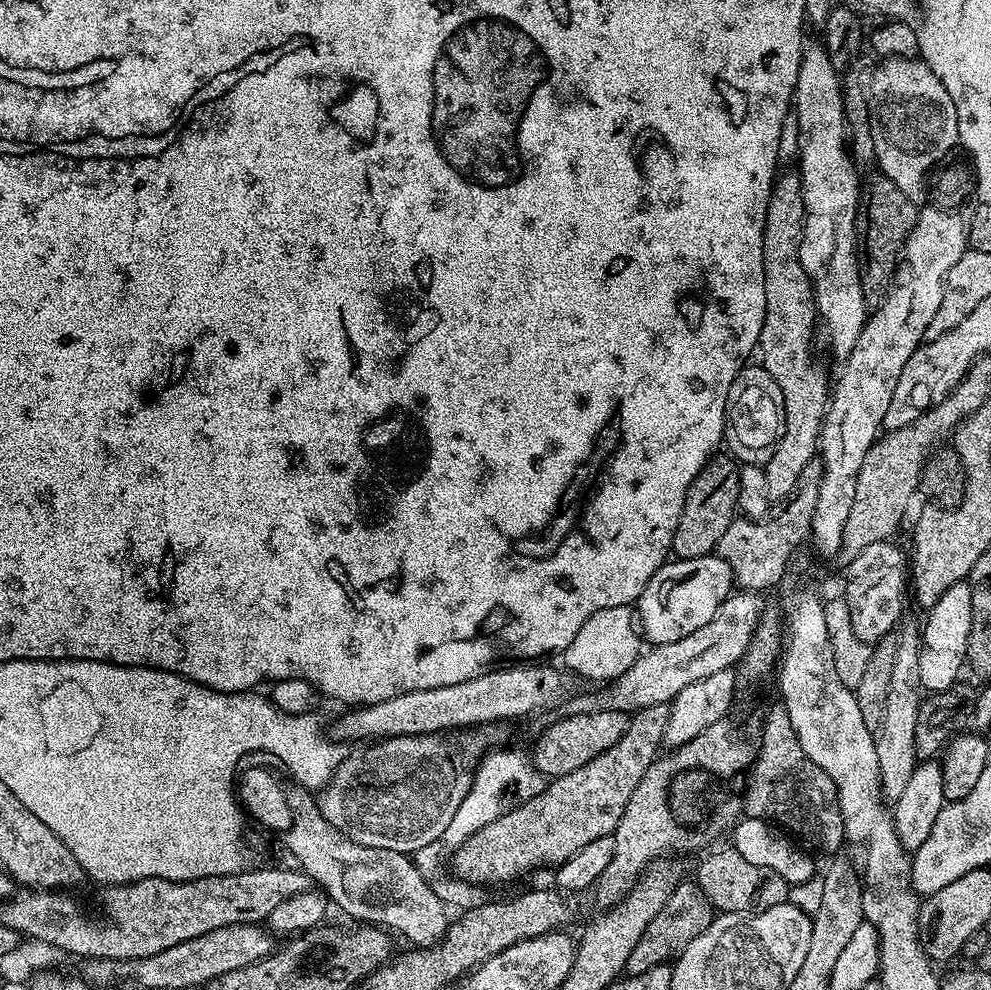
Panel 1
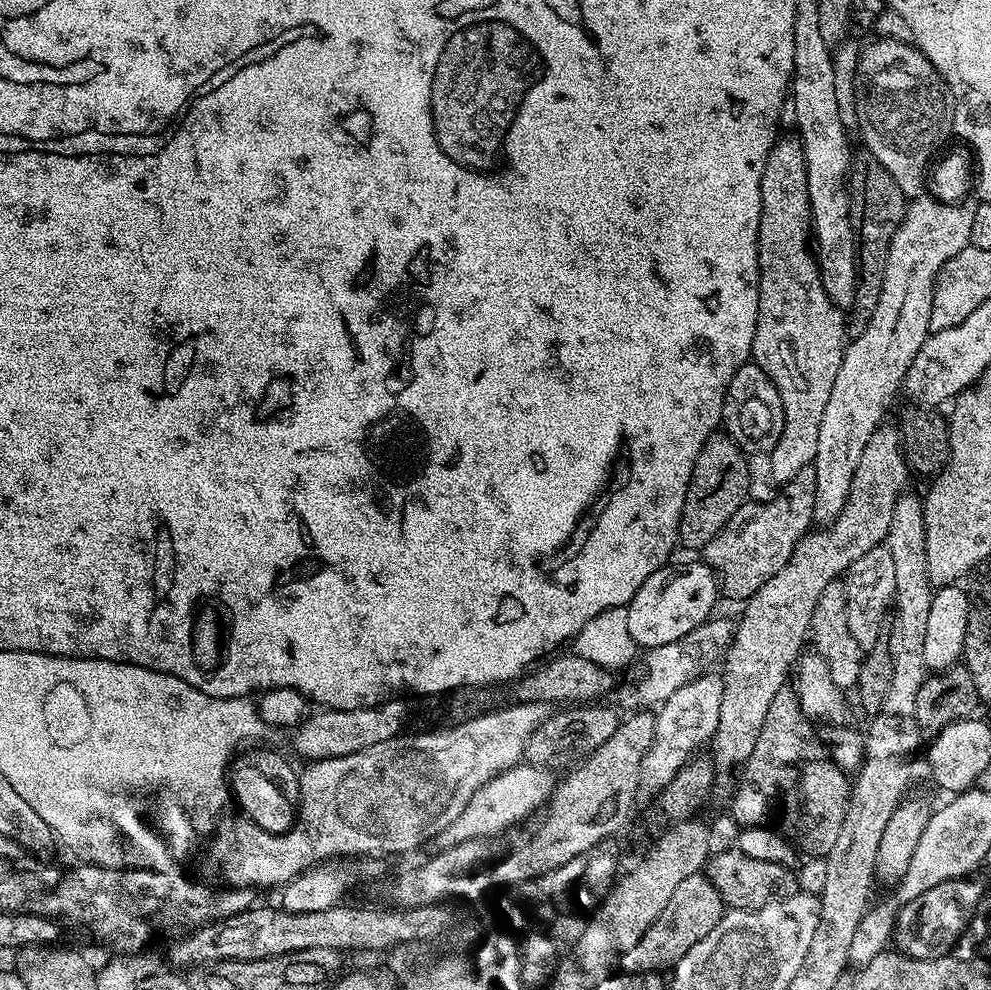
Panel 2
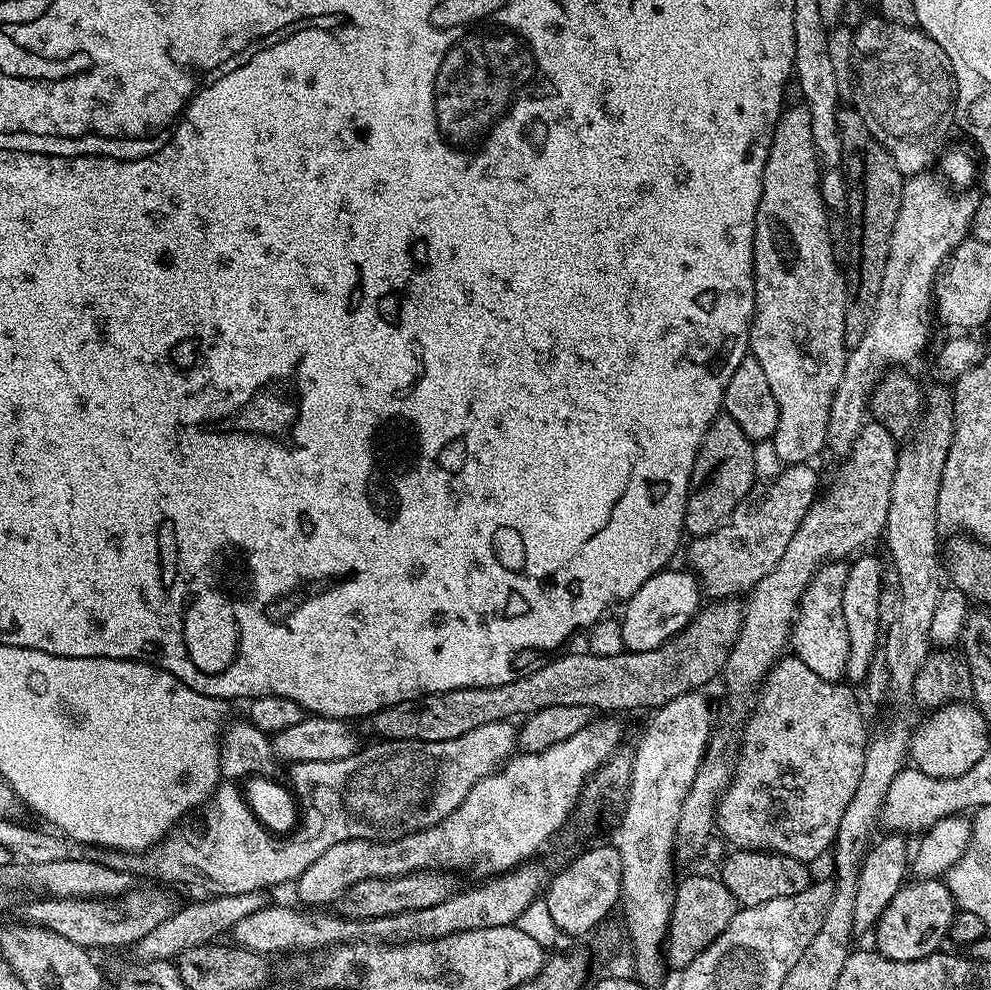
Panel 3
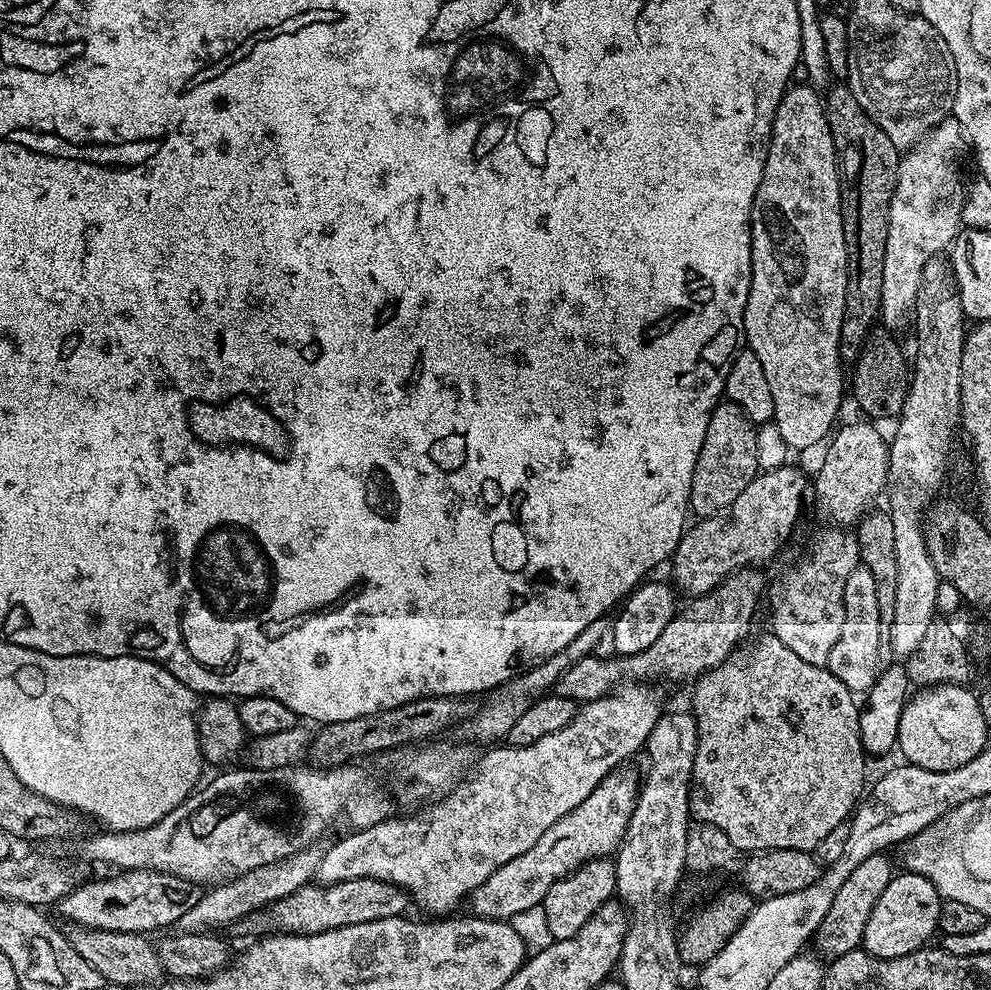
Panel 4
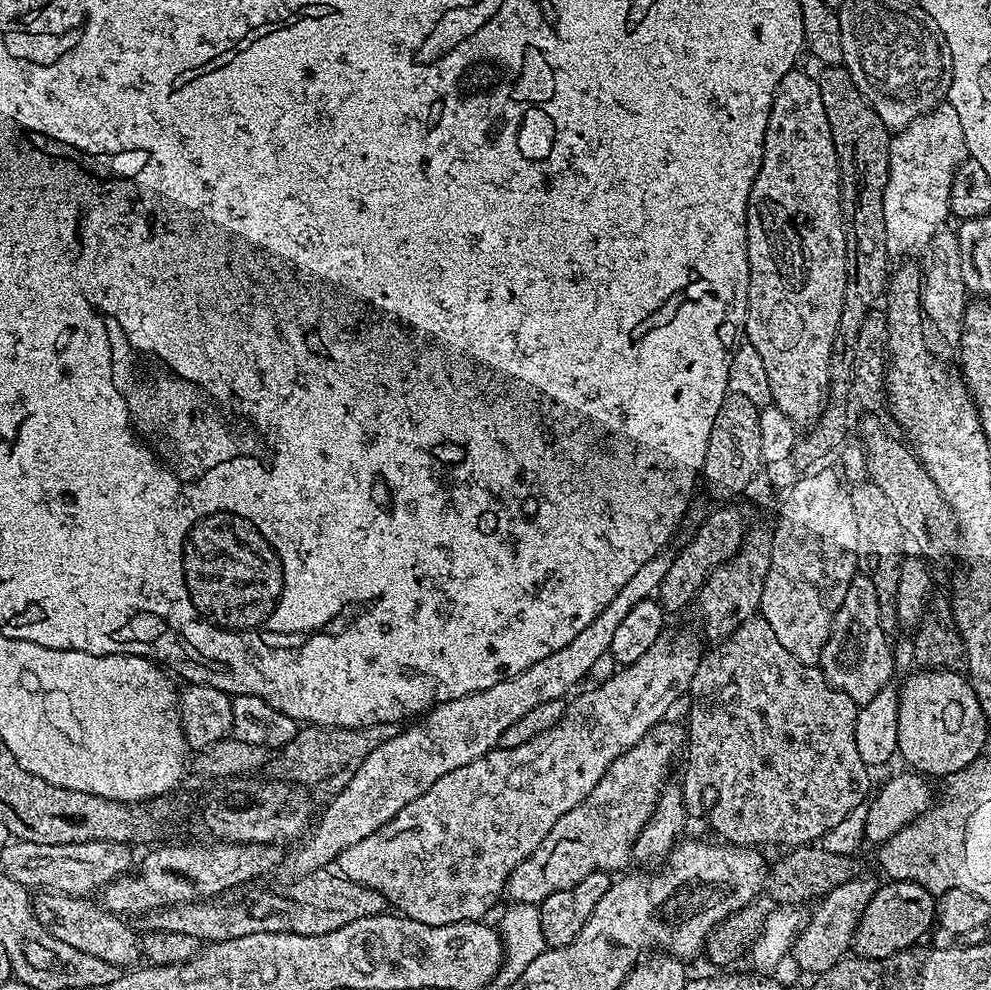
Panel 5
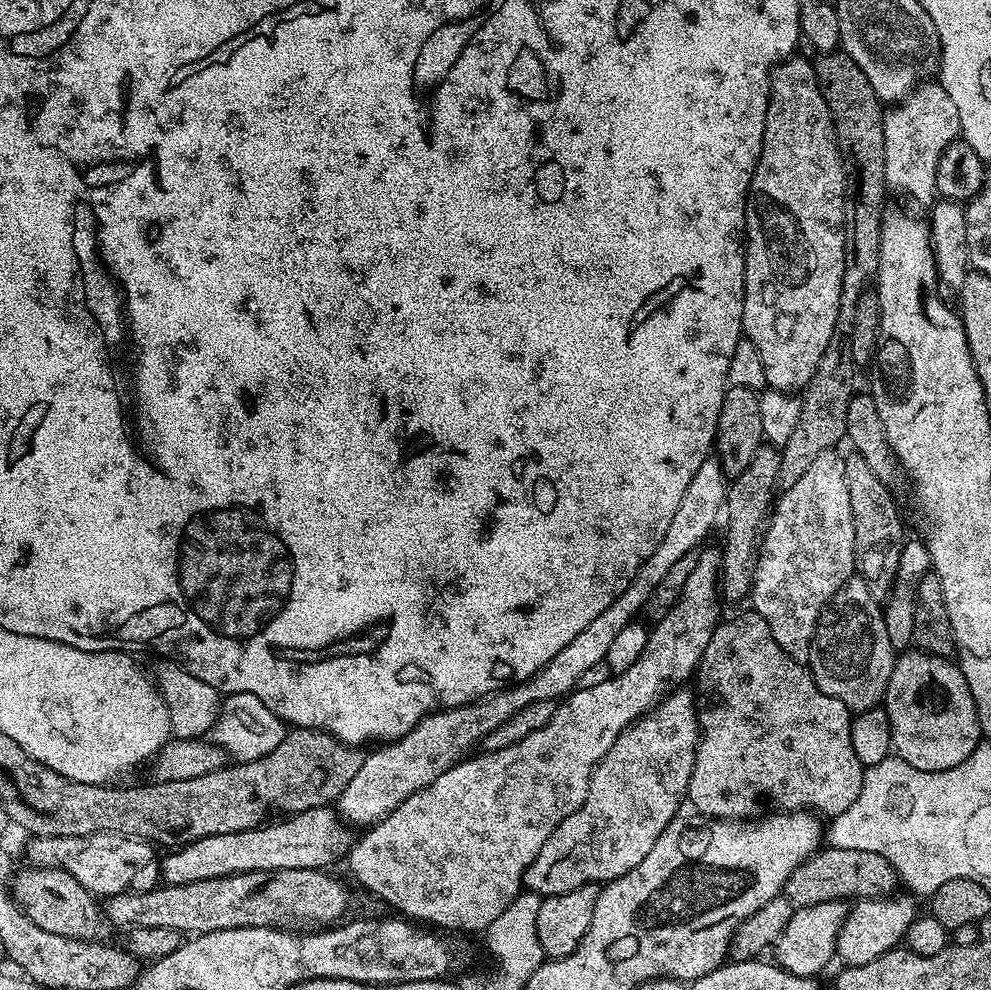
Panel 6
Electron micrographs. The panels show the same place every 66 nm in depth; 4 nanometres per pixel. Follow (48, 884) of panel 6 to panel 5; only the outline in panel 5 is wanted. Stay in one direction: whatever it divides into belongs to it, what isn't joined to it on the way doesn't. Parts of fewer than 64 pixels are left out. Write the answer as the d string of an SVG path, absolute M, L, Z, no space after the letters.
M40 890L35 893L32 900L32 911L36 913L37 922L51 936L58 938L58 942L66 942L66 946L74 946L74 950L82 950L82 954L94 954L94 958L110 962L117 970L135 965L142 956L142 940L137 929L132 929L127 919L105 911L99 903L91 902L91 899L82 896Z

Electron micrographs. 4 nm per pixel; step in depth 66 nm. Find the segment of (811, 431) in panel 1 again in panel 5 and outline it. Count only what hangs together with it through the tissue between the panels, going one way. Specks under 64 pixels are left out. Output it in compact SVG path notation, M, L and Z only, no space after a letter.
M793 70L785 74L778 90L774 94L774 102L770 110L770 118L766 126L764 139L764 157L762 166L754 178L754 186L748 199L748 265L750 266L750 286L748 287L748 313L744 323L744 336L747 343L758 350L766 375L770 377L770 394L772 404L797 429L807 429L822 414L824 405L830 399L830 354L834 346L834 330L838 330L838 317L842 315L842 298L846 294L846 274L848 273L848 251L846 250L846 234L844 233L844 205L840 198L840 163L834 146L834 138L830 134L830 122L826 122L826 110L822 106L822 94L819 83L812 80L801 70Z

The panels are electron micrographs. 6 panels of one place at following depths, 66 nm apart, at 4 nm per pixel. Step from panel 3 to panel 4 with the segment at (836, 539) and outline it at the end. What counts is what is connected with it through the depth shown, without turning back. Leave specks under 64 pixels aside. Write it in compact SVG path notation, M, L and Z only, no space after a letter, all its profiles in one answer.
M864 423L868 424L848 424L845 428L835 429L834 435L827 441L828 453L820 464L816 480L814 476L816 504L821 514L832 520L828 522L836 526L859 525L875 505L872 503L876 495L885 491L888 482L889 441L876 429L879 427L875 423Z

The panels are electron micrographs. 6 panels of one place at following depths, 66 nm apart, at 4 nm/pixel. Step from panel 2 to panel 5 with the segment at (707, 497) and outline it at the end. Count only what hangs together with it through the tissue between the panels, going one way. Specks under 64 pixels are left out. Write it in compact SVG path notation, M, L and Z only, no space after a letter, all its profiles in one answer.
M729 392L722 398L722 406L718 406L718 415L714 418L714 426L710 426L710 442L706 442L706 458L704 459L704 470L702 473L702 484L708 487L708 492L716 502L732 502L735 496L739 497L744 488L762 468L762 434L758 430L760 421L760 409L742 398L742 394Z

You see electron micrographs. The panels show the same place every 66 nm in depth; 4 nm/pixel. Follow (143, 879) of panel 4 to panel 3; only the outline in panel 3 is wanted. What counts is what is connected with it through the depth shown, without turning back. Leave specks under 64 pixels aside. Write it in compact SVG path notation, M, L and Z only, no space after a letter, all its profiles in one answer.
M148 886L129 890L122 898L77 898L71 896L65 900L47 895L45 898L32 898L21 910L19 919L25 924L62 934L86 950L92 948L124 948L127 944L136 946L146 934L161 925L178 909L176 896L164 886Z

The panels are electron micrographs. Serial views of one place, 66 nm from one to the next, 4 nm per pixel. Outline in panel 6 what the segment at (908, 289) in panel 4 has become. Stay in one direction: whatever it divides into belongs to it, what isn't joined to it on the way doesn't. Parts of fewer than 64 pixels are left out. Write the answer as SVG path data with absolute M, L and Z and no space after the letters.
M939 82L921 83L911 94L905 96L895 106L889 107L884 113L884 141L886 142L886 178L885 185L896 192L901 192L904 196L909 196L916 204L933 203L937 195L936 175L938 174L938 158L960 136L960 119L958 109L954 107L954 102L950 94Z

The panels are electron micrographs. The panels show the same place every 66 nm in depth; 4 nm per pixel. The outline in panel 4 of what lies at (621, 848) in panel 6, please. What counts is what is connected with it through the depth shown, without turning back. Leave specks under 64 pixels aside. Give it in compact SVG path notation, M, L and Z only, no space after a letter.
M621 766L611 772L582 802L582 806L574 806L570 814L558 818L526 854L518 854L518 858L510 858L506 866L498 866L482 886L478 886L466 897L466 904L471 915L481 916L487 920L511 921L512 916L521 914L522 910L543 905L544 895L562 878L566 878L578 866L603 856L611 857L617 851L627 824L630 822L635 808L638 791L638 776Z

